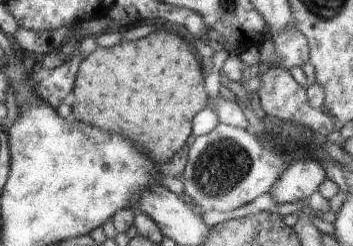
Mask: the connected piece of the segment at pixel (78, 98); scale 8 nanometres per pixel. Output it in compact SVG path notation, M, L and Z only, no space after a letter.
M165 28L136 42L120 41L112 48L98 47L89 56L83 57L78 68L73 86L75 101L71 106L71 118L82 122L84 126L92 124L102 130L122 132L126 138L142 144L142 150L156 164L162 165L186 144L188 136L192 134L194 114L208 105L208 91L204 85L206 73L200 68L200 64L201 58L198 62L192 44L188 44L178 32L170 34Z

